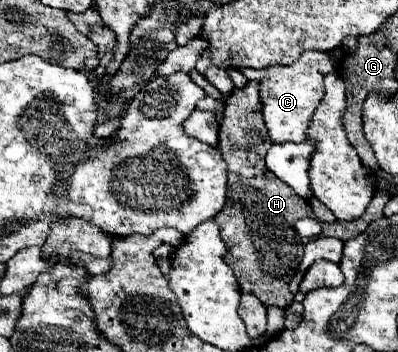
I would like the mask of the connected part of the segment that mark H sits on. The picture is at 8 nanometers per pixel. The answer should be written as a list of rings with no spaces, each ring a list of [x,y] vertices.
[[[248,82],[226,98],[220,122],[220,154],[228,164],[228,192],[226,206],[214,220],[220,224],[222,240],[228,246],[226,262],[234,268],[242,292],[254,294],[266,308],[278,306],[286,310],[294,302],[288,284],[296,274],[304,246],[308,244],[306,238],[298,236],[294,222],[312,218],[314,214],[308,200],[302,200],[288,184],[266,168],[264,158],[270,146],[272,142],[262,118],[260,84]]]

